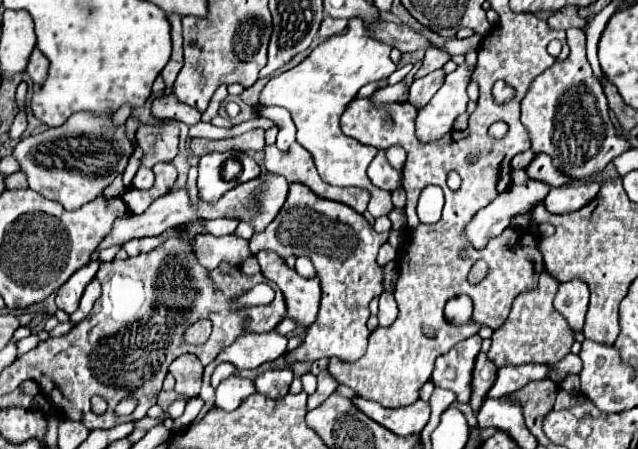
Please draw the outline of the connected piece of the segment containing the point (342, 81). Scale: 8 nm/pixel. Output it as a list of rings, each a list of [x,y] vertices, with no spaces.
[[[351,19],[345,33],[325,39],[297,67],[271,77],[263,87],[263,91],[259,93],[257,103],[261,107],[269,105],[285,107],[291,113],[291,119],[297,127],[297,141],[313,155],[317,171],[325,183],[337,187],[369,189],[373,193],[369,201],[369,213],[375,219],[381,215],[389,215],[393,209],[391,193],[373,187],[373,183],[365,173],[369,163],[377,155],[377,149],[361,145],[351,137],[345,137],[339,127],[339,119],[341,113],[347,109],[349,101],[357,97],[363,85],[389,77],[397,69],[389,59],[391,49],[393,49],[391,45],[381,43],[371,35],[367,35],[359,19]]]

